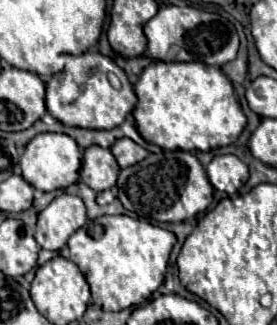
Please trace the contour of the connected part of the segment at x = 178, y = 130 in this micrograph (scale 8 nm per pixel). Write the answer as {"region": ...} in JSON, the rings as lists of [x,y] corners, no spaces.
{"region":[[[152,62],[136,86],[138,104],[134,120],[140,136],[162,150],[208,152],[234,144],[246,126],[246,116],[236,100],[232,82],[218,66],[204,62]]]}

